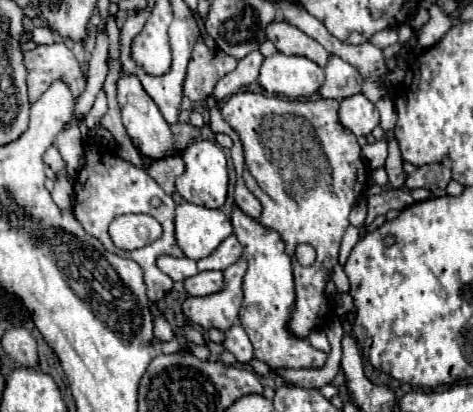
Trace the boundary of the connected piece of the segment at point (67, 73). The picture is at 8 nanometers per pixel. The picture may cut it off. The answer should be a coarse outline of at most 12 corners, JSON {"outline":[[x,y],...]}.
{"outline":[[58,40],[24,52],[32,104],[58,78],[84,92],[74,54]]}

